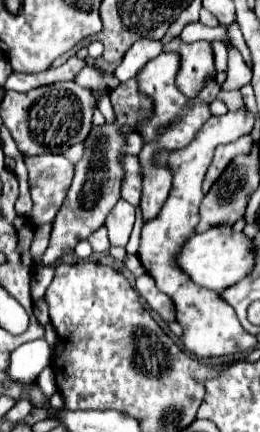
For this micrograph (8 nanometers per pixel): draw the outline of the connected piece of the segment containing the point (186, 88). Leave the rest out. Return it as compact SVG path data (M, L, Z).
M173 39L163 47L163 51L179 53L181 67L175 85L185 97L195 97L201 91L205 77L215 71L211 45L207 41L183 43L181 39Z

